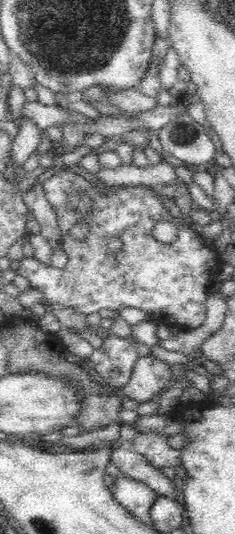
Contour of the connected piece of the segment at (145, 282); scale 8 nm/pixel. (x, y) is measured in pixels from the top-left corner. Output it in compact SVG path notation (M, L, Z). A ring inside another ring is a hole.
M63 168L42 184L47 201L57 213L63 252L69 257L69 263L63 269L49 267L33 271L31 261L21 261L16 273L27 279L31 288L41 291L47 302L58 303L85 317L98 313L100 309L119 311L125 307L136 307L165 326L183 325L197 329L205 323L205 302L215 284L211 263L217 261L217 253L213 247L205 246L203 237L191 230L186 222L170 214L153 188L145 185L118 185L107 186L105 192L99 192L74 168ZM69 192L87 192L93 200L91 209L72 209L66 203ZM158 221L175 224L175 241L165 244L152 236L151 230ZM75 223L89 226L88 238L80 241L71 236L71 227ZM111 237L119 237L123 243L117 254L108 247Z

